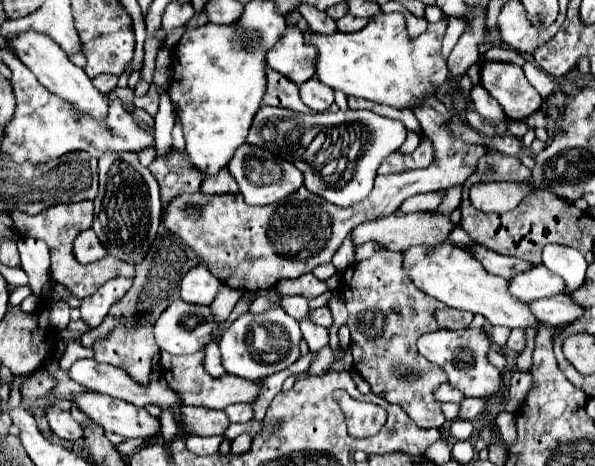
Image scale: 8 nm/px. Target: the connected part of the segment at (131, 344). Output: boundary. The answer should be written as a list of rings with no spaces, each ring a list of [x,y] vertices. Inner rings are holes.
[[[126,323],[116,327],[106,339],[98,339],[92,345],[94,359],[98,363],[110,363],[128,371],[136,381],[148,383],[150,361],[158,353],[158,345],[154,341],[154,325]]]

